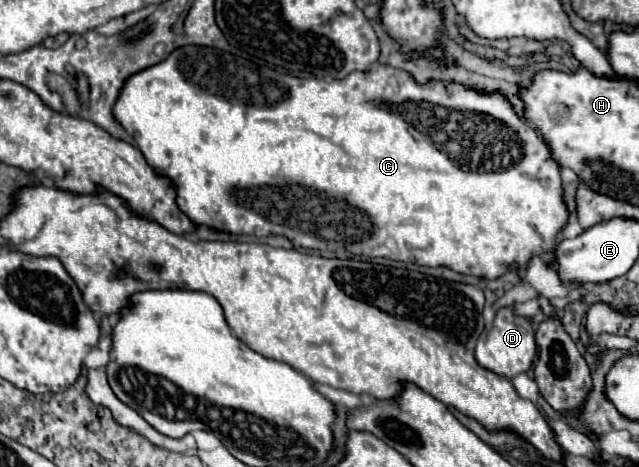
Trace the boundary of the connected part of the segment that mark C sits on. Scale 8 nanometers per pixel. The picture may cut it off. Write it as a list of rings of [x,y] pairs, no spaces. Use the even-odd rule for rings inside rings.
[[[184,46],[184,48],[178,48],[174,50],[164,62],[152,66],[152,68],[146,68],[134,76],[130,76],[120,92],[120,98],[114,106],[114,118],[126,128],[126,132],[136,140],[140,152],[144,154],[146,162],[154,168],[156,174],[168,178],[174,188],[176,188],[176,202],[178,202],[178,208],[194,222],[194,224],[204,224],[204,226],[210,226],[210,228],[218,228],[218,230],[224,230],[224,232],[230,232],[230,234],[250,234],[250,236],[270,236],[270,234],[282,234],[286,236],[294,246],[298,248],[308,248],[308,250],[338,250],[338,246],[346,248],[346,252],[350,254],[358,254],[358,256],[384,256],[384,258],[392,258],[392,260],[402,260],[402,262],[412,262],[412,264],[420,264],[420,266],[444,266],[444,268],[450,268],[454,272],[460,272],[460,274],[472,274],[472,276],[478,276],[478,278],[488,278],[488,280],[496,280],[500,276],[504,276],[510,266],[518,266],[518,268],[526,268],[528,262],[534,258],[534,256],[540,256],[544,260],[544,264],[548,268],[554,268],[554,262],[556,262],[556,246],[558,246],[558,238],[564,230],[564,226],[568,224],[568,204],[564,200],[564,190],[562,190],[562,174],[560,174],[560,166],[558,162],[554,162],[554,156],[550,154],[550,146],[546,146],[546,142],[542,142],[542,136],[538,134],[538,130],[534,130],[532,126],[528,126],[518,114],[516,110],[510,106],[508,98],[498,92],[498,90],[476,90],[472,86],[462,86],[458,82],[448,82],[448,80],[430,80],[426,84],[418,84],[412,74],[404,72],[404,70],[398,70],[398,68],[392,68],[392,66],[386,66],[386,64],[374,64],[370,66],[368,72],[350,72],[346,78],[342,80],[332,80],[332,82],[326,82],[326,80],[320,80],[320,78],[296,78],[296,76],[288,76],[288,74],[278,74],[270,68],[264,68],[264,66],[258,66],[250,60],[244,60],[240,56],[232,56],[230,52],[224,52],[224,50],[218,50],[218,48],[206,48],[206,46]]]

